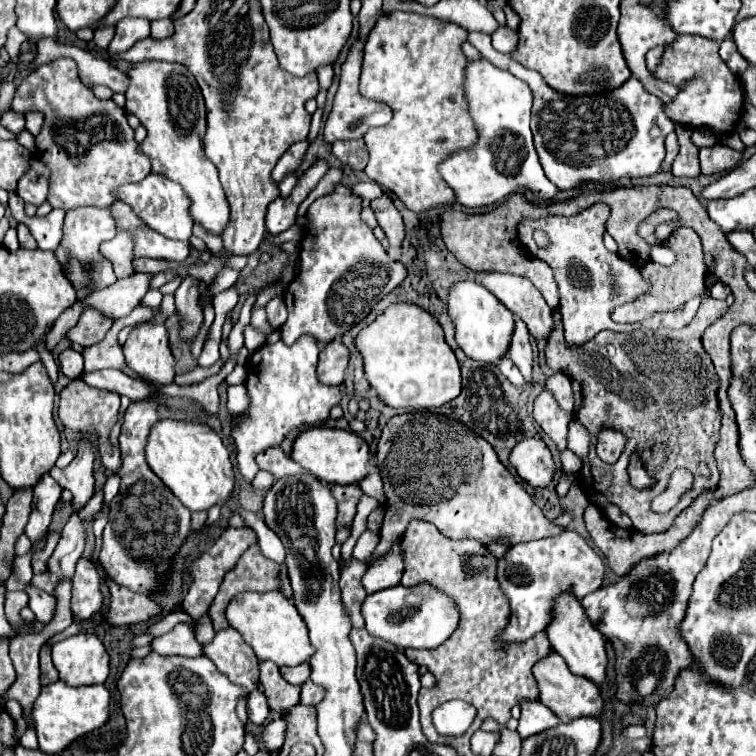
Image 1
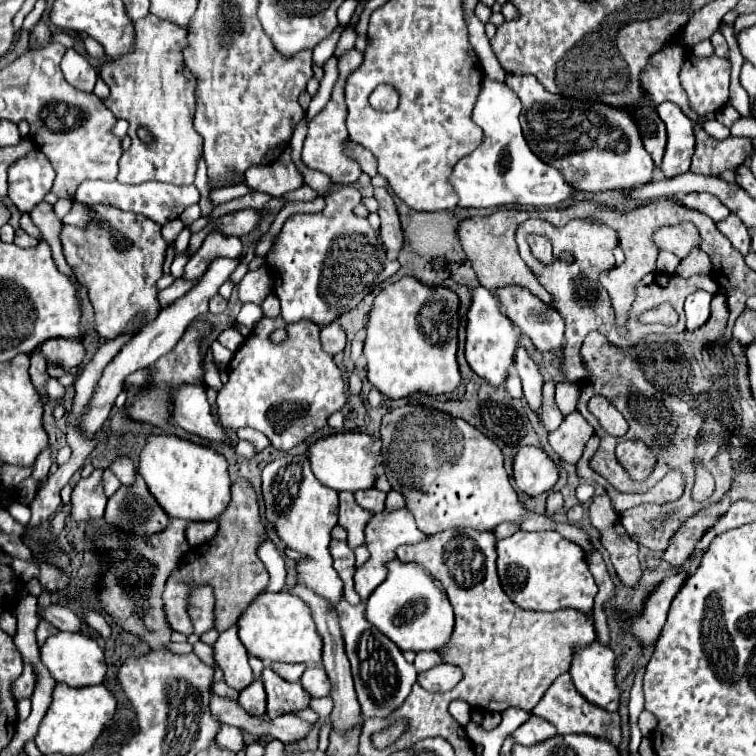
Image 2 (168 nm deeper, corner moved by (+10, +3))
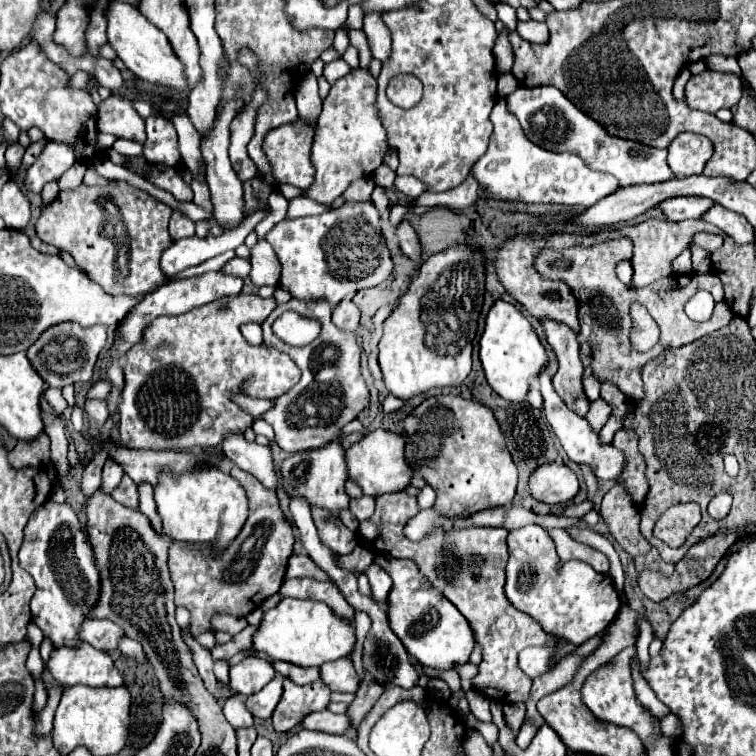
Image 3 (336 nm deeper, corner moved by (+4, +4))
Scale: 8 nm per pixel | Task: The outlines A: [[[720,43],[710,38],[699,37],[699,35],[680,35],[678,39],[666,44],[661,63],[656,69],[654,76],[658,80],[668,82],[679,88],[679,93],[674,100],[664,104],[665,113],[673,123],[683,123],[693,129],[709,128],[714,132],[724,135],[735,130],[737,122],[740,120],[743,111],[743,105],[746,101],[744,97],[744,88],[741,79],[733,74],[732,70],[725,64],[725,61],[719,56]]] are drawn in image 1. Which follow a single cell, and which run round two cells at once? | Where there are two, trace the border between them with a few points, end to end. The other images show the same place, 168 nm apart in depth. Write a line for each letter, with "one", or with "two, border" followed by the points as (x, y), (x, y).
A: one

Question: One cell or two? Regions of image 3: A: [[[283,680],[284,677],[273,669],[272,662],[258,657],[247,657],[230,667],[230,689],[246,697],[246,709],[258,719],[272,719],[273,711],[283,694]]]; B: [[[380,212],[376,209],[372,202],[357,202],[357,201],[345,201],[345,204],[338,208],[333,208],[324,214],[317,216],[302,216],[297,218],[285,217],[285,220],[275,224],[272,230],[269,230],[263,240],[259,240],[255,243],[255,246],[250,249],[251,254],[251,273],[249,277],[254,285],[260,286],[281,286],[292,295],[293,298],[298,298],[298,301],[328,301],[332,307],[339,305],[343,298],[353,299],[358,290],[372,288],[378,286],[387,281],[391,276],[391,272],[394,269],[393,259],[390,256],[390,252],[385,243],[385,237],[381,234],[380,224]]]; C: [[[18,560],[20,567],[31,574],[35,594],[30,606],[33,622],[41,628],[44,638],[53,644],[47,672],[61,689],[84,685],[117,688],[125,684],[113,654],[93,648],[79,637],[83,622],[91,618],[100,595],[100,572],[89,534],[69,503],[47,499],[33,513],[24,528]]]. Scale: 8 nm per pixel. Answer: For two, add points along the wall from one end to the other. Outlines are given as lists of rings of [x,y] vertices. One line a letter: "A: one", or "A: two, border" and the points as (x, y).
A: two, border (276, 673), (263, 687), (246, 697)
B: two, border (263, 239), (270, 245), (280, 264), (278, 285)
C: two, border (82, 642), (76, 647), (60, 646), (53, 649)

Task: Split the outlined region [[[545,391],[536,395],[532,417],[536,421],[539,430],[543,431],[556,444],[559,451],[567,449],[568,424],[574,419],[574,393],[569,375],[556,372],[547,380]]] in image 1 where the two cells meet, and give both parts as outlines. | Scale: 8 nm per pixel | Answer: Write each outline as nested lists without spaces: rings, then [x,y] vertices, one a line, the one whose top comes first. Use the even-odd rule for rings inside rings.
[[[556,372],[547,380],[546,391],[551,391],[555,400],[564,412],[573,413],[574,393],[569,375],[562,372]]]
[[[545,390],[536,395],[532,417],[539,430],[551,438],[559,451],[567,449],[568,424],[574,419],[574,415],[559,407],[551,391]]]

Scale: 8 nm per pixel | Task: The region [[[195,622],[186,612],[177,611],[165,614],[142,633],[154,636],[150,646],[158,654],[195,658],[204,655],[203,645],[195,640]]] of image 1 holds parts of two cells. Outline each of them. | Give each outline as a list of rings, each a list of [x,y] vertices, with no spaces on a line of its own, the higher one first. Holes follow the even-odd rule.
[[[177,611],[172,614],[165,614],[157,622],[153,623],[150,627],[143,628],[142,633],[155,637],[168,634],[177,624],[184,623],[188,624],[192,628],[193,634],[196,635],[195,631],[195,620],[193,620],[186,612]]]
[[[179,623],[168,634],[155,637],[150,646],[152,651],[166,656],[199,657],[204,655],[204,648],[193,633],[188,624]]]

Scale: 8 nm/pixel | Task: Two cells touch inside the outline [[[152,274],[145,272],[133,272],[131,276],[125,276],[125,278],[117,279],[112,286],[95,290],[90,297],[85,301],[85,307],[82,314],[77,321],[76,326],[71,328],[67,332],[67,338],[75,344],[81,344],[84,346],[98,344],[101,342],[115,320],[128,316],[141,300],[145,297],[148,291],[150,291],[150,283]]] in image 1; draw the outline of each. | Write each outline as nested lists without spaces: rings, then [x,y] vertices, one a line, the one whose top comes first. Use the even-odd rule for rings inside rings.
[[[133,272],[131,276],[117,279],[112,286],[95,290],[85,301],[90,307],[98,307],[112,320],[128,316],[150,291],[152,274]]]
[[[85,305],[76,326],[71,328],[66,336],[75,344],[84,346],[98,344],[105,338],[113,323],[114,320],[102,314],[98,307]]]

